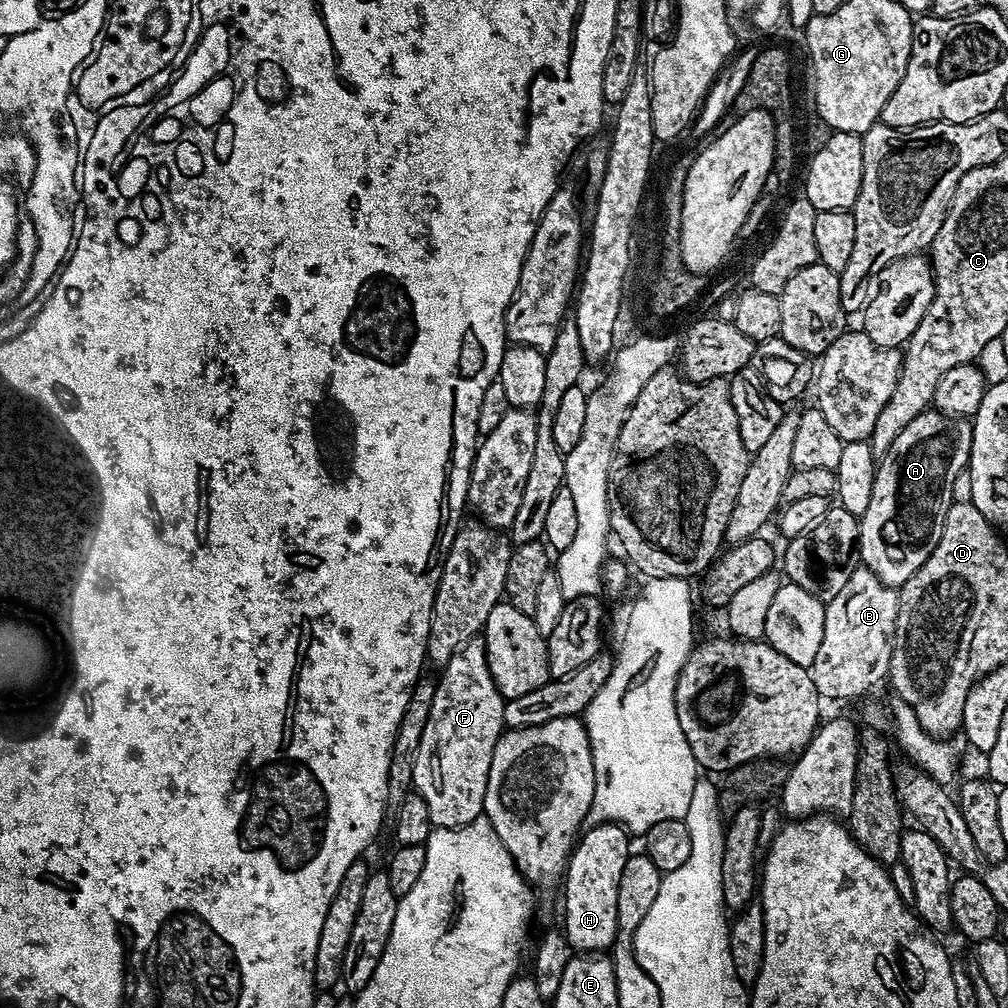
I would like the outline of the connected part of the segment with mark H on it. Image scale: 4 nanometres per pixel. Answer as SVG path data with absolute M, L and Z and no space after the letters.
M593 824L577 839L572 858L564 873L564 924L562 931L570 946L580 954L600 954L618 940L618 878L622 878L622 866L626 866L630 849L629 833L618 824Z

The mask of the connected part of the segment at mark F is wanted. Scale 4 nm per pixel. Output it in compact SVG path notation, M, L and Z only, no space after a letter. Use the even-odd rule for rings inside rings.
M474 639L468 644L463 644L460 649L450 658L448 664L443 665L441 676L436 680L436 689L434 690L434 702L430 702L430 718L426 718L426 730L422 730L422 742L418 746L418 754L414 762L414 778L412 787L430 806L430 818L433 825L437 828L461 828L470 822L481 819L484 811L484 799L486 798L486 782L490 774L490 758L494 754L494 746L500 741L502 733L505 731L504 726L504 695L494 686L494 678L488 669L486 654L484 653L483 643L479 639Z

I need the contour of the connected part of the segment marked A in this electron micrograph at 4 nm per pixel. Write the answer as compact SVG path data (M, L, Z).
M935 410L918 414L894 438L890 450L879 457L874 478L874 494L870 494L870 506L866 506L866 514L859 517L860 547L859 559L863 567L869 568L882 583L899 589L916 573L918 566L930 558L934 546L938 546L938 538L942 538L942 522L946 522L946 510L954 503L952 491L954 478L968 467L968 459L972 453L972 425L967 419L958 416L944 416Z

